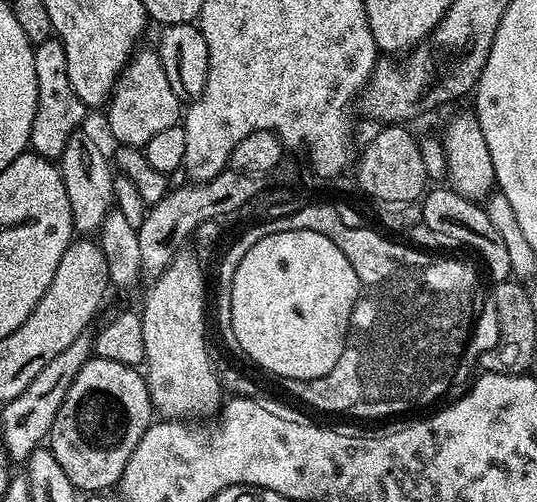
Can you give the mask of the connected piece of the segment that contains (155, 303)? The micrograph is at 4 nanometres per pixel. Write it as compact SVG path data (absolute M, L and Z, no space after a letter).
M178 256L161 275L149 283L150 291L142 302L140 313L144 328L144 377L150 388L150 400L166 420L190 420L193 414L206 414L223 401L224 391L214 370L210 350L206 347L206 282L194 258Z

